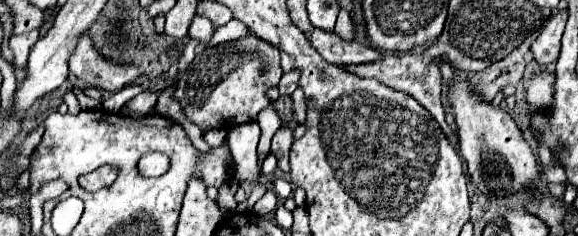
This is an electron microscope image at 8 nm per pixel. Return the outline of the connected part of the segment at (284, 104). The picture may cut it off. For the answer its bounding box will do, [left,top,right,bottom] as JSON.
[271,96,297,128]

